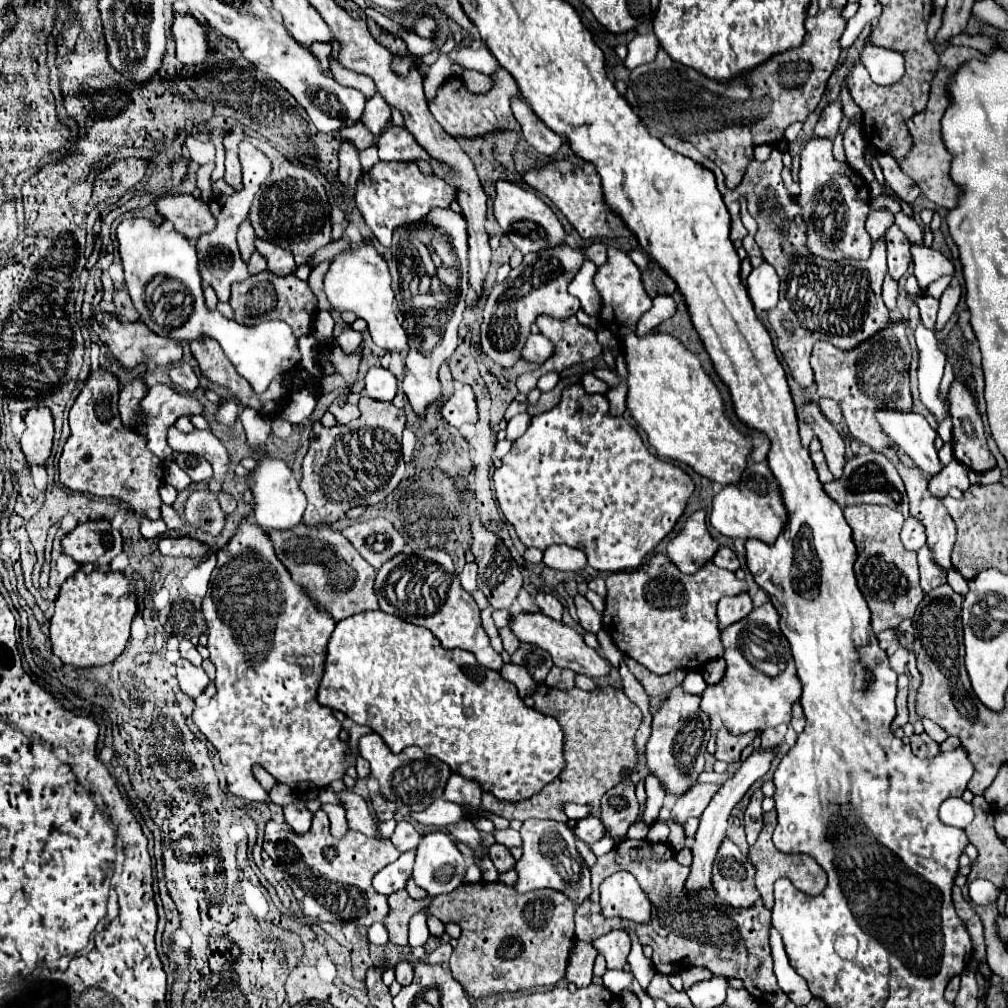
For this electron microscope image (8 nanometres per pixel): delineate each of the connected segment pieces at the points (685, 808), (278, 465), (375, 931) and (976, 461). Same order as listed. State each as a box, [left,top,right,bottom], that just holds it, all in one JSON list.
[[673,783,719,823],[247,457,307,531],[368,923,389,945],[949,379,995,473]]

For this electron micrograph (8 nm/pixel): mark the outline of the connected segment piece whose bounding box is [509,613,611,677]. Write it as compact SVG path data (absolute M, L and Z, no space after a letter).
M523 613L523 615L517 615L511 619L509 627L513 629L513 633L523 641L523 643L533 643L533 645L539 645L543 647L545 651L551 653L553 657L553 663L557 667L565 667L565 669L571 669L575 673L583 673L587 677L605 677L609 675L611 671L611 665L605 657L601 657L595 649L587 647L581 633L577 633L575 629L543 615L543 613Z

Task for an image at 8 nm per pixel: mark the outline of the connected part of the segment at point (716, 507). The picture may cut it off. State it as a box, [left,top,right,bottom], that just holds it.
[711,463,787,545]

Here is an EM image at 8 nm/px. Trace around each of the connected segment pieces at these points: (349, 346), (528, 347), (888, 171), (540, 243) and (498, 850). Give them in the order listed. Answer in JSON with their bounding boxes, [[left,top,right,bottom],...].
[[337,327,361,355],[521,335,553,363],[877,153,921,203],[493,181,565,253],[489,843,515,873]]

